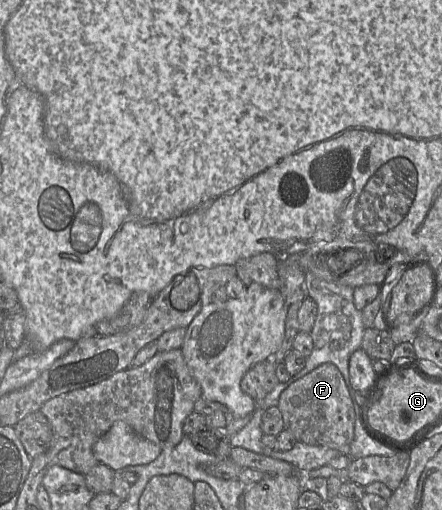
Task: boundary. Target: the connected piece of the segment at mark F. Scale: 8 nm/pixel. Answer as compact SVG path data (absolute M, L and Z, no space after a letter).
M324 363L284 389L277 405L281 411L284 428L299 442L336 449L349 456L349 446L354 439L357 419L364 429L363 410L351 397L347 384L332 363Z

